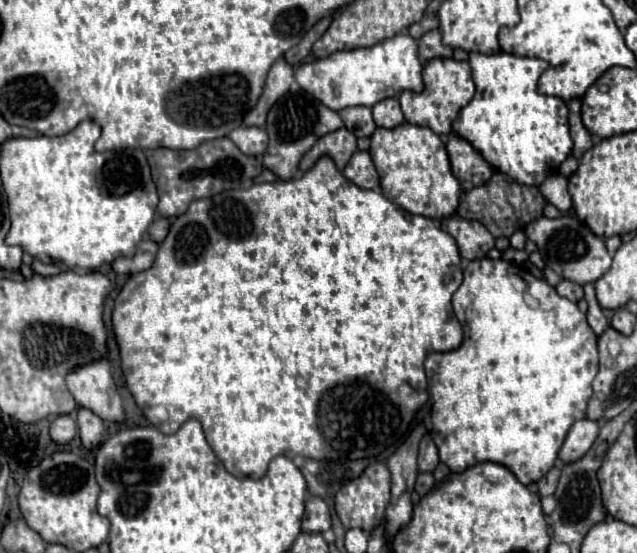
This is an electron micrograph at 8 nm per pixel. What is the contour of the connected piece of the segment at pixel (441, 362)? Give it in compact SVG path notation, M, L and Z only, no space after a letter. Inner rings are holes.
M484 257L484 259L470 261L464 269L464 281L452 297L452 307L454 307L456 319L460 321L460 325L464 329L462 345L454 351L446 351L446 353L430 353L424 361L424 369L426 369L428 385L430 385L430 397L432 397L432 415L430 415L432 431L430 431L430 435L434 437L434 443L438 447L440 461L446 463L450 467L450 471L464 471L466 467L470 467L474 463L492 461L492 463L506 465L520 483L524 483L524 485L536 483L554 467L558 451L560 451L564 437L566 437L568 429L572 427L572 423L584 419L584 415L586 415L586 405L588 405L588 399L592 397L592 379L598 373L598 349L596 349L598 337L590 329L586 315L580 313L580 309L574 301L560 297L552 285L548 285L540 277L534 277L530 271L512 269L512 263L508 263L504 259Z

